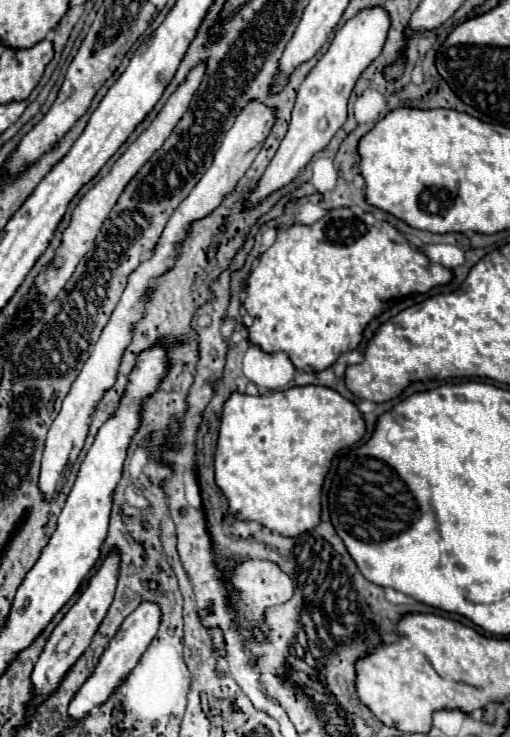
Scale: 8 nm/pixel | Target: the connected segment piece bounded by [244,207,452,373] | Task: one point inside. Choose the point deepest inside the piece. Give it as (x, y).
(313, 292)

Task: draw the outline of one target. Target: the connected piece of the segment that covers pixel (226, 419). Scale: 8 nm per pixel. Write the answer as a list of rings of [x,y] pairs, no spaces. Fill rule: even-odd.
[[[304,385],[290,387],[286,391],[264,393],[258,397],[232,393],[226,399],[220,415],[220,431],[214,453],[216,485],[228,499],[228,511],[236,519],[256,521],[270,531],[296,537],[300,531],[310,531],[316,527],[316,523],[320,523],[322,479],[328,473],[332,455],[336,455],[338,449],[358,443],[364,433],[366,425],[356,405],[328,387]]]

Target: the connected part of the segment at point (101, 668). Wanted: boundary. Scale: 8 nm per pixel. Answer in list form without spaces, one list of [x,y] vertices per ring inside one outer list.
[[[142,603],[136,611],[132,611],[124,623],[120,625],[118,633],[114,635],[114,639],[108,643],[106,651],[102,653],[100,661],[96,663],[96,669],[92,671],[92,675],[82,683],[82,687],[76,691],[74,699],[68,705],[68,717],[72,721],[82,721],[94,707],[100,707],[102,703],[108,701],[108,697],[124,683],[124,679],[130,675],[130,671],[136,667],[136,663],[140,661],[140,657],[144,655],[144,651],[148,649],[150,641],[154,639],[156,631],[160,627],[160,609],[154,603]]]

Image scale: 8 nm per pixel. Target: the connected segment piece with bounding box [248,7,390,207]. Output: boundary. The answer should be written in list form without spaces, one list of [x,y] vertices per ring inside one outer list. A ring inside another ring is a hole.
[[[368,7],[360,9],[336,31],[332,45],[300,85],[288,133],[280,143],[280,149],[274,155],[272,163],[268,165],[266,173],[262,175],[256,191],[252,191],[248,207],[252,207],[252,203],[262,201],[266,195],[280,189],[282,185],[294,181],[298,173],[306,167],[306,163],[312,159],[312,155],[322,151],[330,143],[334,133],[346,121],[346,103],[354,89],[354,83],[364,73],[364,69],[382,53],[388,29],[390,29],[388,11],[384,7]]]

